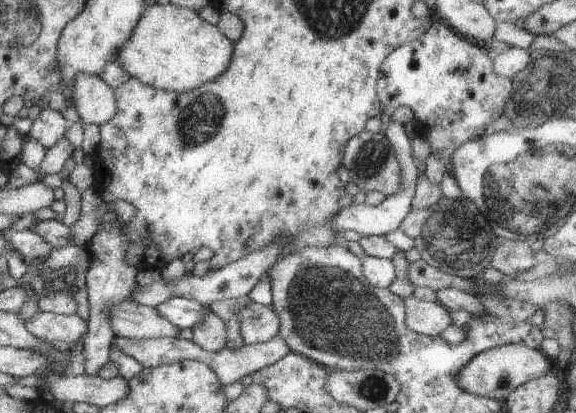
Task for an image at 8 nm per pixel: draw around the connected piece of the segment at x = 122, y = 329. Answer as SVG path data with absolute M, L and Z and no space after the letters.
M124 300L109 308L109 324L115 337L132 339L154 339L159 337L179 337L182 328L173 326L163 318L157 307L145 306Z

